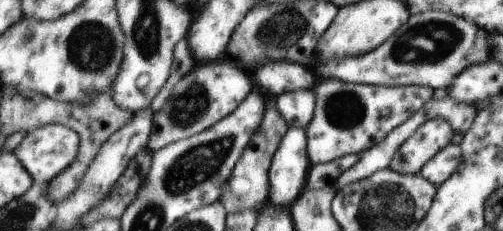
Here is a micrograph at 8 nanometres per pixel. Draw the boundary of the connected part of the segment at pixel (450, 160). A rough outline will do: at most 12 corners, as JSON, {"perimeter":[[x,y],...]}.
{"perimeter":[[460,147],[438,151],[419,175],[441,185],[460,162]]}

